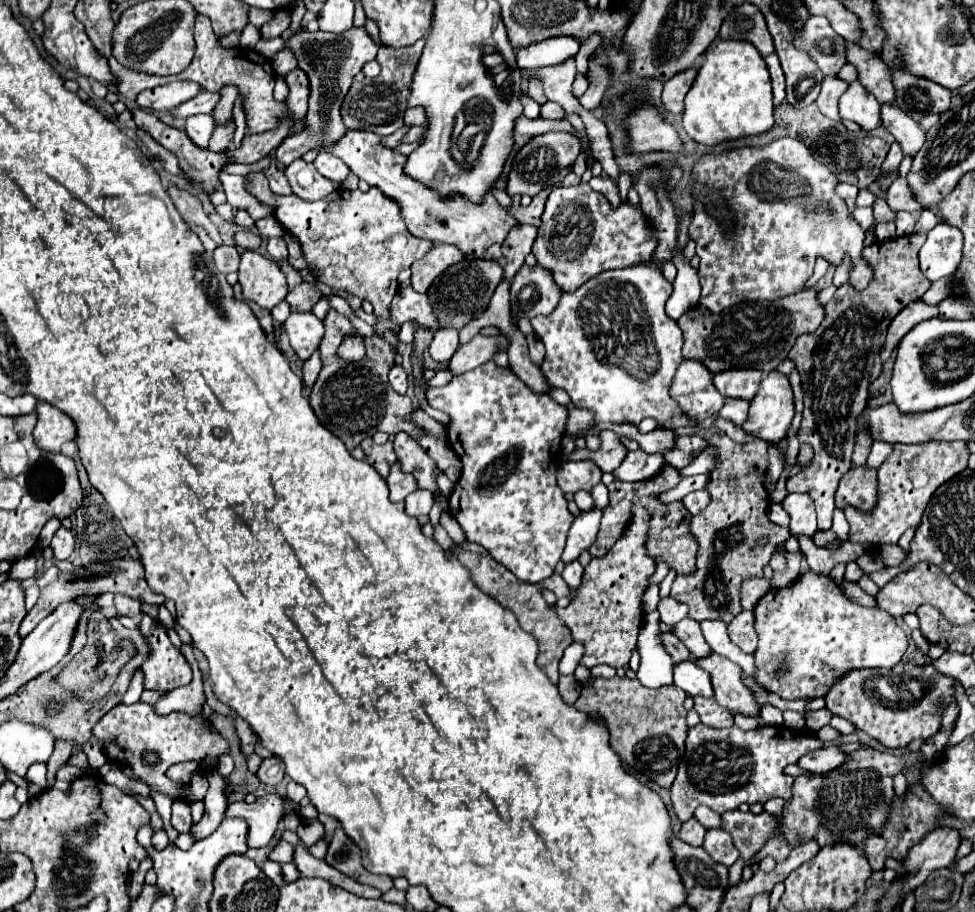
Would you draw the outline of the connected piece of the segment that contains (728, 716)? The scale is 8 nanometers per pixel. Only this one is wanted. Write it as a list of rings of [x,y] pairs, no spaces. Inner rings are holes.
[[[693,696],[693,700],[695,700],[695,710],[699,712],[701,722],[705,726],[713,726],[713,728],[733,726],[733,714],[727,708],[719,706],[715,700],[699,698],[699,696]]]

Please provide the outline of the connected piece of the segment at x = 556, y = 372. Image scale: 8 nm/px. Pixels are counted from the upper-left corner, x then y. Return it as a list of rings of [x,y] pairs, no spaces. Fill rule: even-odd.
[[[645,264],[607,270],[591,278],[583,288],[573,294],[563,294],[557,308],[547,316],[535,316],[531,320],[535,334],[547,348],[543,374],[551,386],[563,388],[577,408],[593,410],[597,422],[633,422],[639,424],[651,416],[659,424],[673,416],[681,416],[679,406],[669,396],[669,386],[677,366],[683,361],[683,333],[677,322],[667,318],[665,302],[671,296],[673,286],[663,278],[661,270]]]

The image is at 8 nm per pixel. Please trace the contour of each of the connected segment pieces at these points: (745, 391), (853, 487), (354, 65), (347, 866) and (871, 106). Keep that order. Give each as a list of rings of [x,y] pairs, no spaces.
[[[727,370],[715,374],[713,384],[723,396],[751,400],[757,394],[761,378],[763,372],[759,370]]]
[[[865,466],[851,468],[847,476],[839,482],[837,494],[835,494],[835,506],[839,510],[845,510],[847,506],[853,506],[861,512],[871,512],[877,504],[877,476],[875,470],[869,470]]]
[[[351,28],[345,34],[327,34],[327,32],[297,32],[295,36],[285,40],[285,48],[293,52],[297,58],[297,66],[307,74],[309,78],[309,110],[305,116],[305,128],[301,132],[295,132],[287,136],[281,146],[277,148],[275,156],[285,166],[291,164],[291,160],[301,158],[305,152],[313,148],[327,148],[335,144],[339,138],[345,136],[347,128],[341,120],[339,108],[347,94],[347,90],[353,84],[353,78],[361,72],[361,68],[371,62],[377,54],[377,44],[371,42],[365,28]]]
[[[343,828],[335,830],[325,858],[327,858],[327,864],[331,864],[339,872],[343,872],[345,876],[357,880],[359,884],[373,886],[381,892],[387,892],[393,888],[393,880],[389,876],[377,876],[363,868],[361,852],[359,852],[359,848],[355,848],[355,842],[343,832]]]
[[[851,82],[839,100],[839,116],[871,132],[881,126],[881,104],[859,82]]]

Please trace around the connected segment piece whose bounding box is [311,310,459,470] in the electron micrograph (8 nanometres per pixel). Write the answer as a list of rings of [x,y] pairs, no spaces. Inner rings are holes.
[[[329,310],[323,324],[325,324],[325,338],[319,346],[323,368],[311,390],[311,408],[315,410],[319,422],[327,430],[331,430],[337,438],[341,438],[349,450],[359,446],[365,438],[371,438],[375,432],[387,432],[393,436],[399,432],[407,432],[429,452],[429,456],[435,460],[439,470],[447,470],[449,466],[459,466],[459,458],[455,456],[455,450],[451,448],[451,444],[447,444],[445,438],[441,440],[437,436],[431,436],[429,432],[413,424],[411,414],[417,408],[411,402],[411,398],[401,396],[391,388],[387,374],[395,364],[395,348],[379,336],[363,338],[365,356],[363,360],[359,360],[359,366],[351,366],[347,360],[341,360],[337,356],[337,348],[341,346],[345,336],[357,334],[357,330],[349,322],[349,318],[337,314],[337,310]]]

